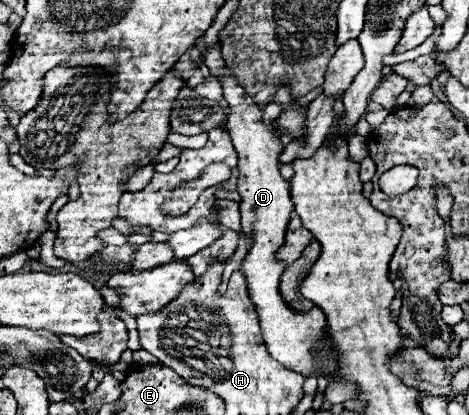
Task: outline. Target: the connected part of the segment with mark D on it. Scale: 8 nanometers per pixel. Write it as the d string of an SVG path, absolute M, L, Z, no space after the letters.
M224 67L224 71L218 75L218 81L224 91L224 99L230 107L230 115L226 121L226 131L232 137L234 149L238 151L238 193L242 197L240 213L242 213L242 229L246 233L254 235L254 245L250 253L244 259L244 275L248 283L250 299L256 305L262 335L268 347L268 353L288 369L308 377L318 373L334 373L338 363L334 357L334 351L330 349L330 341L324 333L324 313L322 311L308 311L308 313L294 313L284 301L278 291L280 275L284 271L284 263L276 259L278 249L284 243L286 225L290 221L290 213L294 211L288 181L280 175L278 169L278 155L282 153L280 143L280 131L276 125L266 125L262 119L262 109L256 105L256 101L246 95L242 85L232 79L232 69Z

